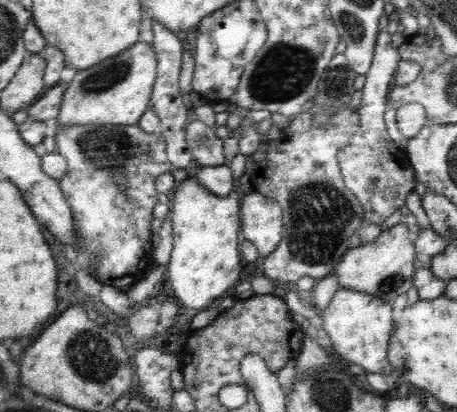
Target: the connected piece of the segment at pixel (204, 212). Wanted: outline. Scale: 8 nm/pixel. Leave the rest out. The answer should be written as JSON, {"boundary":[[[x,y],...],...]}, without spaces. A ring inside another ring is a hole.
{"boundary":[[[196,167],[189,170],[188,178],[172,194],[169,214],[174,222],[175,248],[165,279],[185,308],[201,311],[223,296],[243,270],[239,254],[242,222],[239,222],[239,204],[235,204],[239,192],[225,198],[214,196],[196,182],[194,171]]]}

